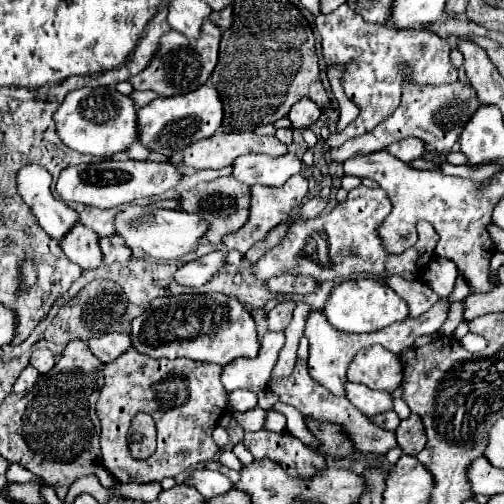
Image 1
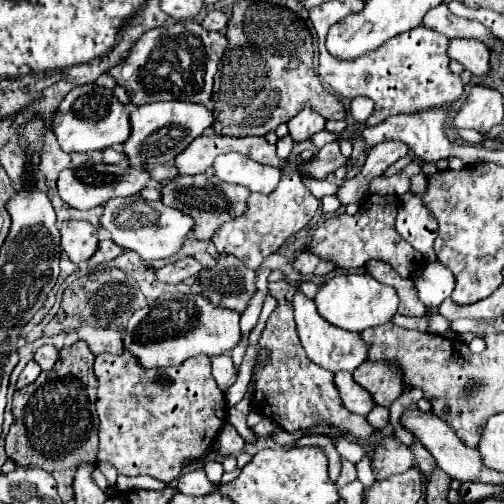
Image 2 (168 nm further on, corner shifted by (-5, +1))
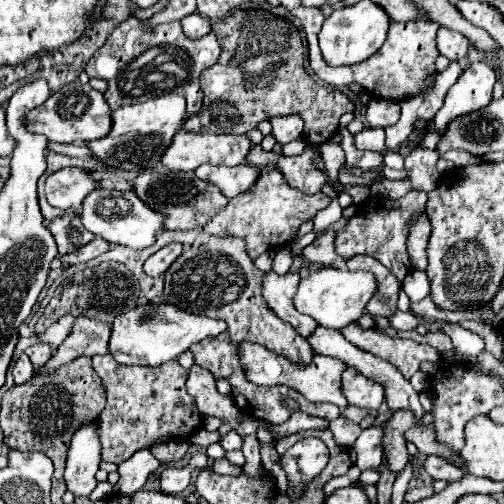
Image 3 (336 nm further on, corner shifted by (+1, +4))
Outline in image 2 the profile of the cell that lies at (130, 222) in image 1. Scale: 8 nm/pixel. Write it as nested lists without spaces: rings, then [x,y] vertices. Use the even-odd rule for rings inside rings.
[[[140,195],[114,197],[104,205],[100,225],[112,235],[112,241],[124,249],[136,251],[142,259],[166,259],[180,251],[186,235],[194,227],[192,217],[180,213],[178,209],[166,207],[160,201],[146,201]]]

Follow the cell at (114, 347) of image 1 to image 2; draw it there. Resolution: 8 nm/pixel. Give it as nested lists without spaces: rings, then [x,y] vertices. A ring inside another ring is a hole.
[[[82,325],[76,331],[78,339],[84,341],[88,345],[88,349],[94,355],[100,353],[122,353],[124,345],[122,345],[122,335],[114,329],[100,329],[100,327],[90,327],[90,325]]]

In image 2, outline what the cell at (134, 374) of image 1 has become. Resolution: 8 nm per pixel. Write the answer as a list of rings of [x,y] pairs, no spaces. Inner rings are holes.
[[[128,351],[120,355],[102,353],[94,361],[94,373],[98,377],[96,411],[100,419],[98,461],[112,463],[120,475],[128,477],[150,475],[164,483],[170,483],[180,477],[182,463],[186,459],[200,457],[210,449],[220,427],[224,425],[226,419],[224,393],[218,389],[210,373],[210,359],[206,355],[190,357],[176,367],[144,369],[138,363],[138,359],[134,359],[134,355],[130,355]],[[218,405],[222,405],[224,413],[216,413]]]

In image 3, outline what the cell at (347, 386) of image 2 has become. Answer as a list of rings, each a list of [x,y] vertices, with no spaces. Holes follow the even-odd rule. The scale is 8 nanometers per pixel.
[[[246,342],[246,344],[242,344],[242,364],[248,372],[248,380],[254,384],[262,384],[262,386],[286,384],[286,386],[298,390],[310,402],[330,402],[330,404],[336,404],[340,410],[348,408],[348,400],[342,392],[342,372],[346,370],[342,360],[336,360],[332,356],[314,356],[314,360],[308,364],[308,368],[296,368],[290,360],[276,356],[274,352],[266,350],[264,346]]]

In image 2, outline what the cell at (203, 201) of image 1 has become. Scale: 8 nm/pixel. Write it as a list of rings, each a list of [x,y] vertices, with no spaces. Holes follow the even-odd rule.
[[[178,175],[170,183],[166,183],[160,193],[162,193],[162,203],[166,203],[168,207],[174,207],[194,219],[192,235],[200,241],[210,241],[214,231],[222,223],[240,217],[246,211],[246,199],[250,195],[250,191],[246,187],[218,181],[214,175],[194,175],[194,177]]]

